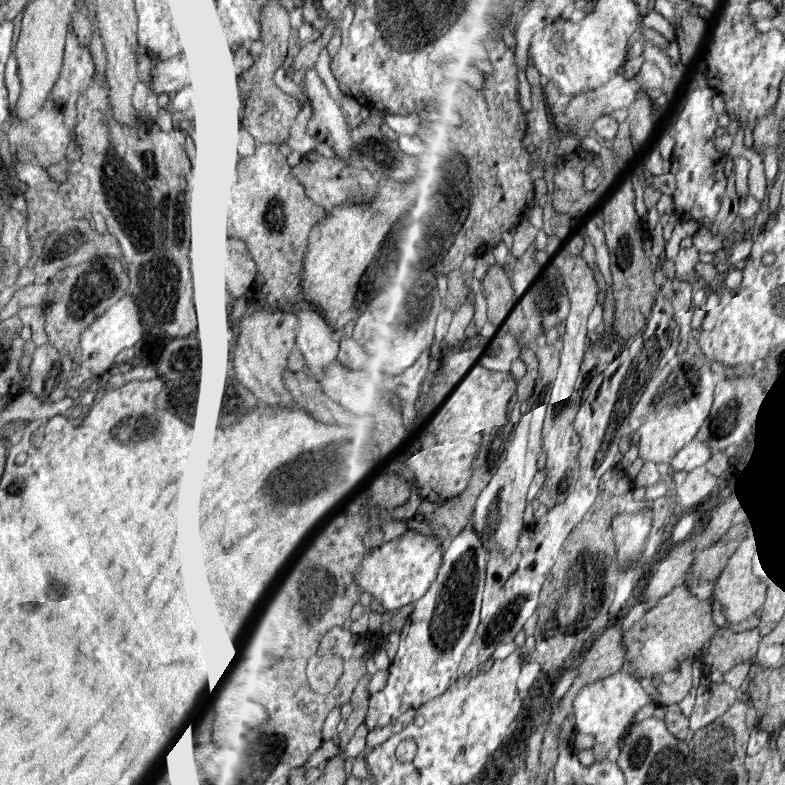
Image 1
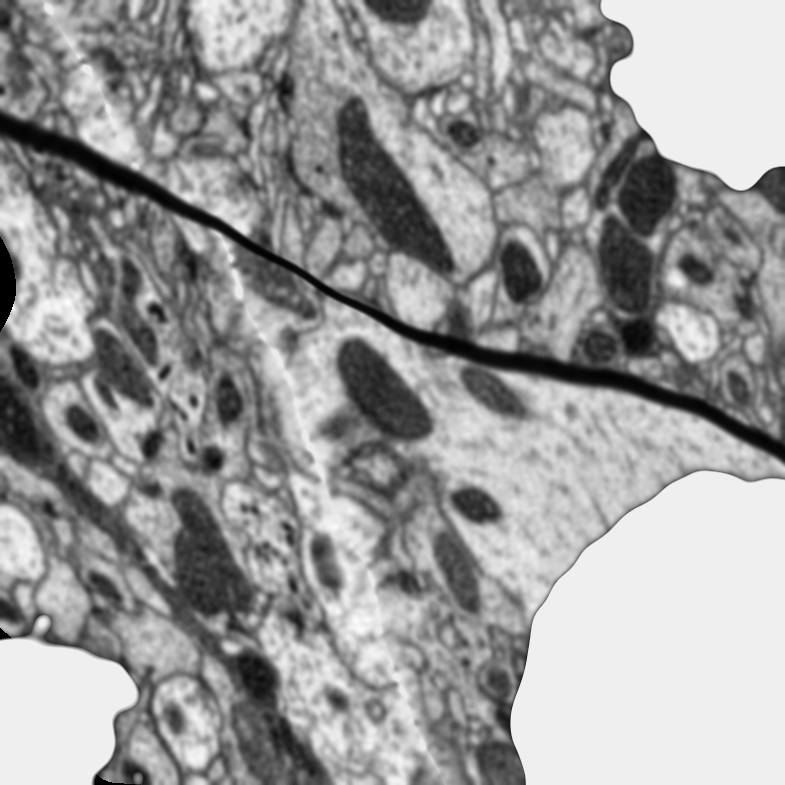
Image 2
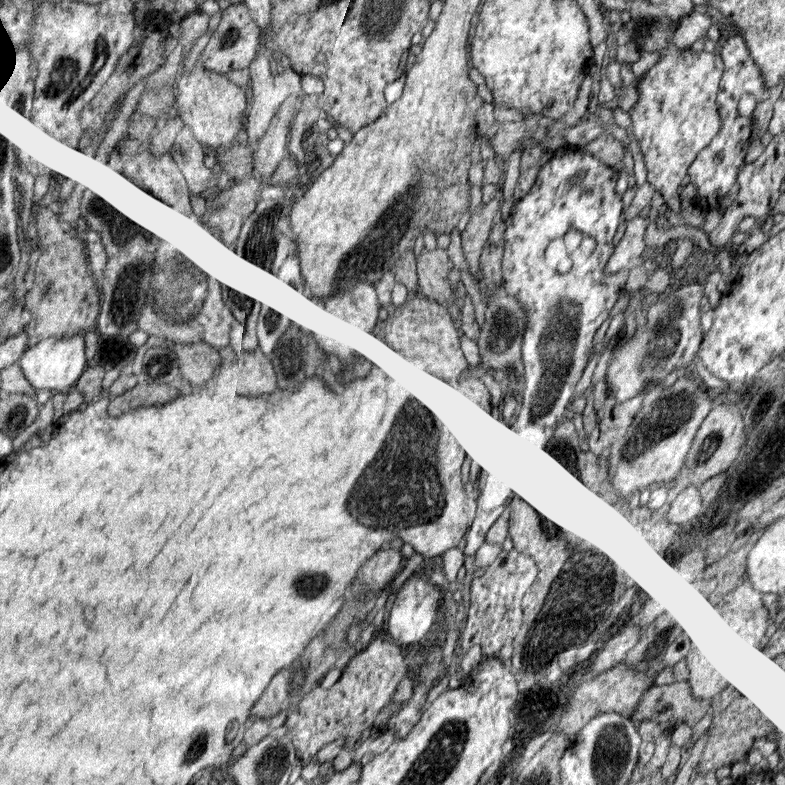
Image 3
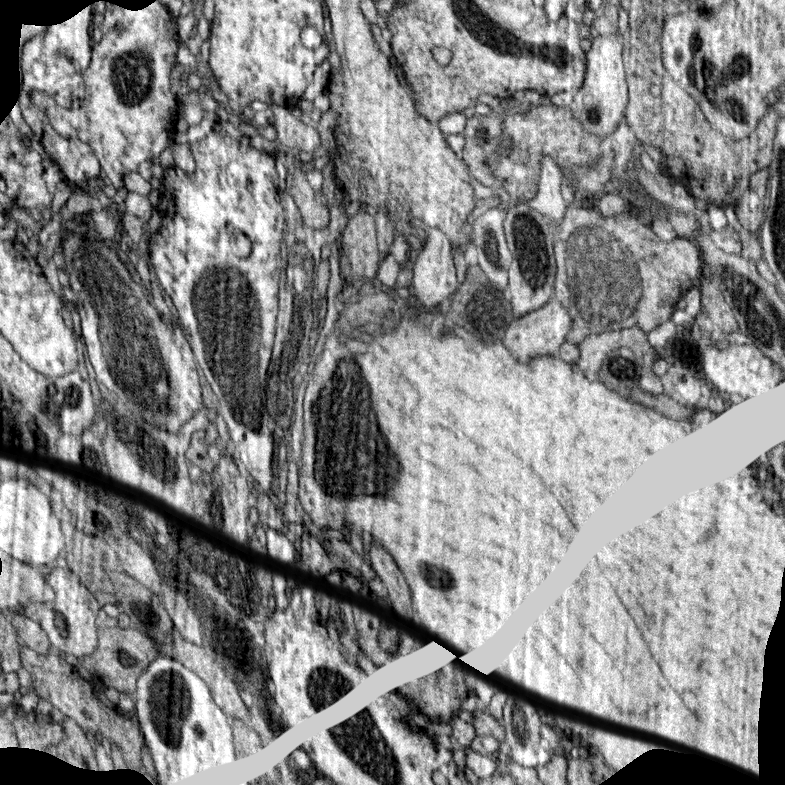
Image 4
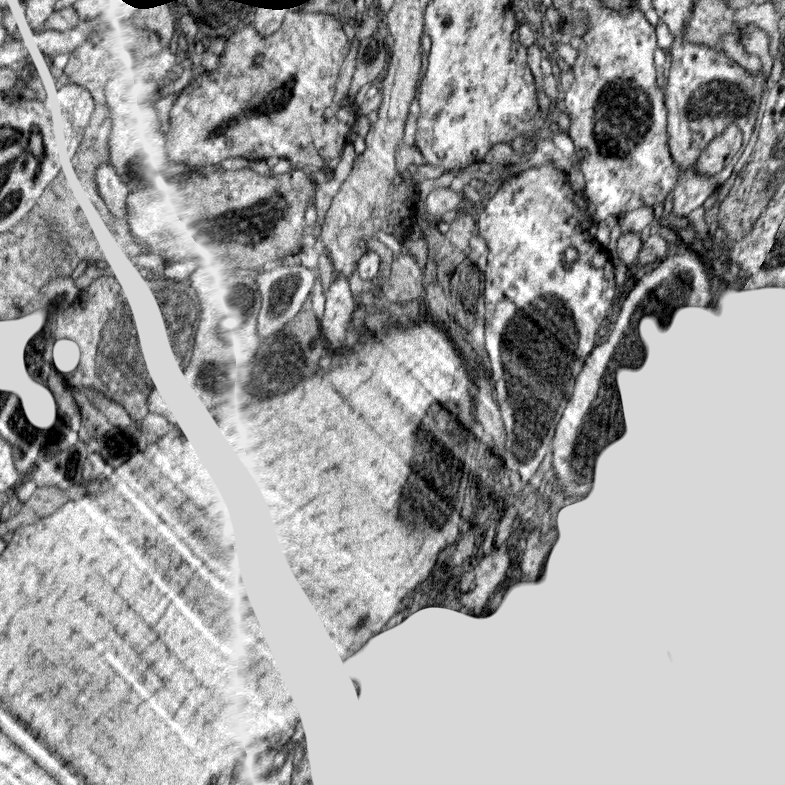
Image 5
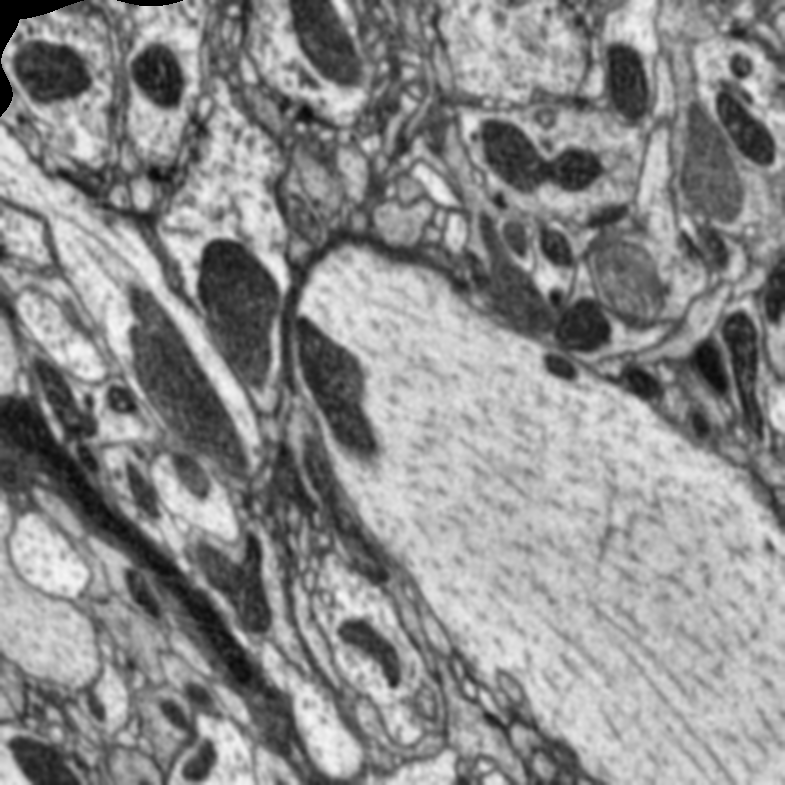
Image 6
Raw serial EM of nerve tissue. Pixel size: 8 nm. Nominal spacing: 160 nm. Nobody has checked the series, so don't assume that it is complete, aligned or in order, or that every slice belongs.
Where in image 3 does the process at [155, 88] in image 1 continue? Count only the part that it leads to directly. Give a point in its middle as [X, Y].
[232, 47]

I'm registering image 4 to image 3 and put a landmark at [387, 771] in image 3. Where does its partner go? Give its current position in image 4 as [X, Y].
[401, 738]

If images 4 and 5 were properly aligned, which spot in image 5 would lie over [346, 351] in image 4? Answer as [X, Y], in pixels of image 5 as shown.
[430, 400]

